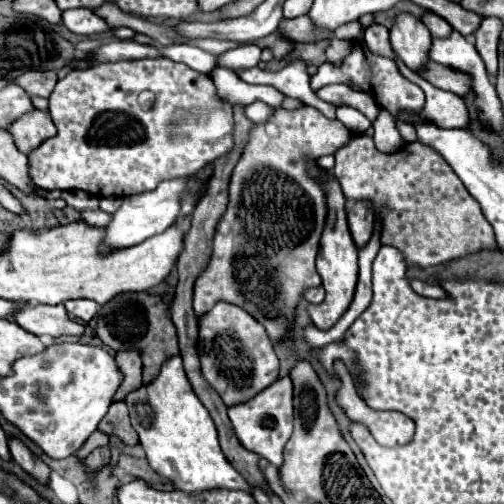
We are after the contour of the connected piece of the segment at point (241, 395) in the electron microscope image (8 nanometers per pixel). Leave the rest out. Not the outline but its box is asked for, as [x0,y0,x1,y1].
[198,303,278,407]

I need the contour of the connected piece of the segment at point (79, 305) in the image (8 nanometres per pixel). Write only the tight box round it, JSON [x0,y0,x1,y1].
[64,299,100,323]

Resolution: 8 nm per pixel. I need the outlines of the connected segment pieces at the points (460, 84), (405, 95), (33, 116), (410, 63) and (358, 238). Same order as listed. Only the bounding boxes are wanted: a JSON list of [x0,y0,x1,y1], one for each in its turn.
[[422,61,472,97],[310,39,424,119],[10,111,56,155],[390,15,432,73],[346,201,374,249]]

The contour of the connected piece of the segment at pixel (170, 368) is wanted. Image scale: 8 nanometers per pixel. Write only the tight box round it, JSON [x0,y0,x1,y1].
[126,355,252,495]

